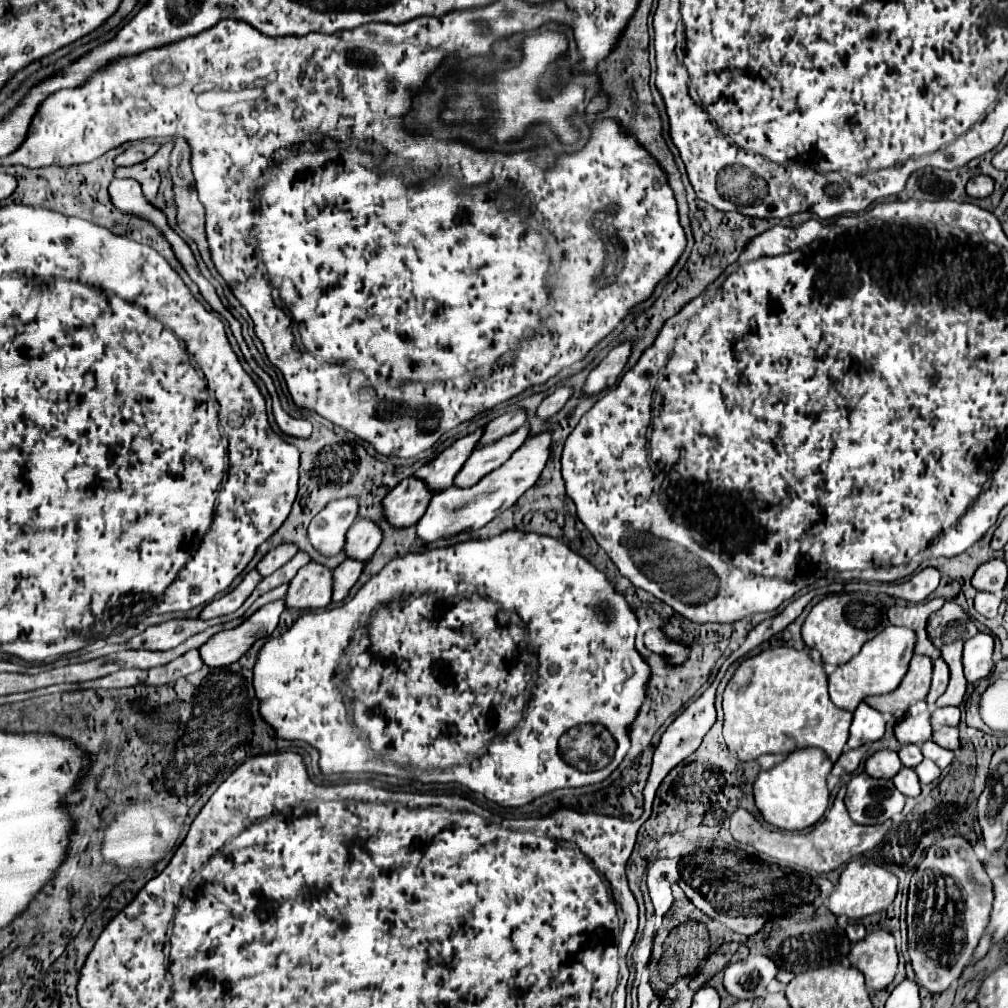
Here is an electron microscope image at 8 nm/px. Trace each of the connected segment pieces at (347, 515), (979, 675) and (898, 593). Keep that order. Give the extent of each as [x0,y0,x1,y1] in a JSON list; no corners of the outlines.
[[309,496,359,556],[963,634,993,682],[883,568,941,602]]

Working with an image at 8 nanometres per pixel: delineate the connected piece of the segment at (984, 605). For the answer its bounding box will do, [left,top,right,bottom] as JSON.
[975,592,1001,618]

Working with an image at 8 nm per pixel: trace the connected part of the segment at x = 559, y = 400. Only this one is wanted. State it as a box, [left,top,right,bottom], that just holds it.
[537,386,573,418]

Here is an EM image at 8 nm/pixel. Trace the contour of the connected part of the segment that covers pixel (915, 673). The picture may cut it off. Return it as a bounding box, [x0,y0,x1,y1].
[865,654,933,712]

